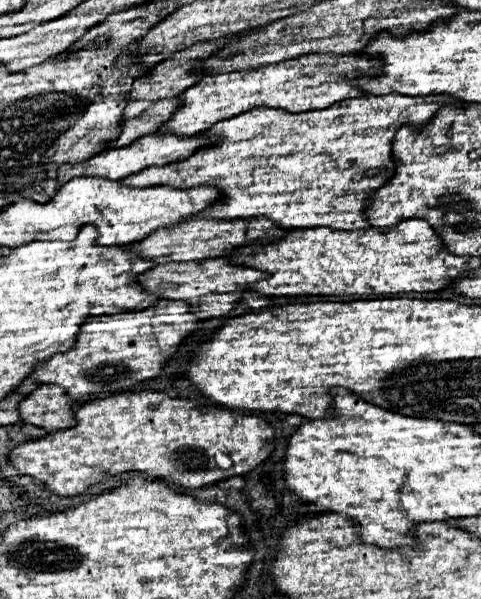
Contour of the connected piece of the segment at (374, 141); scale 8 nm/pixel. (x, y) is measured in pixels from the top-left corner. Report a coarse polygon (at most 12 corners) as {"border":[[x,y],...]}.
{"border":[[448,96],[252,108],[132,188],[214,186],[194,218],[362,230],[396,128]]}

